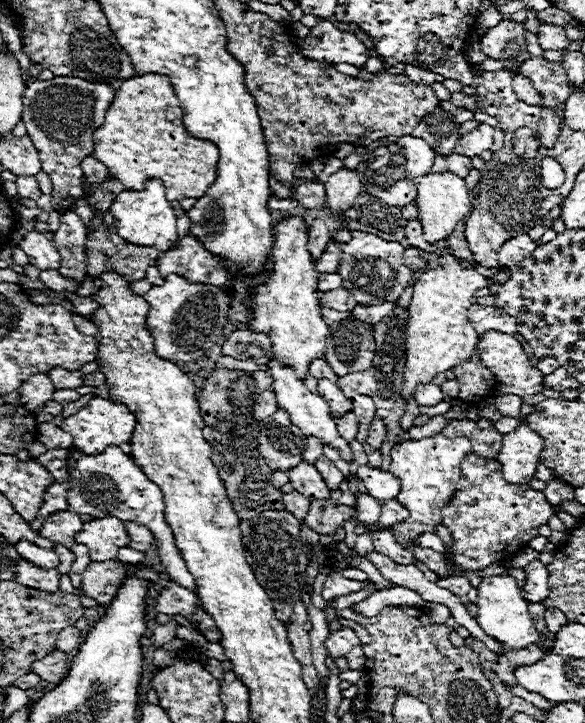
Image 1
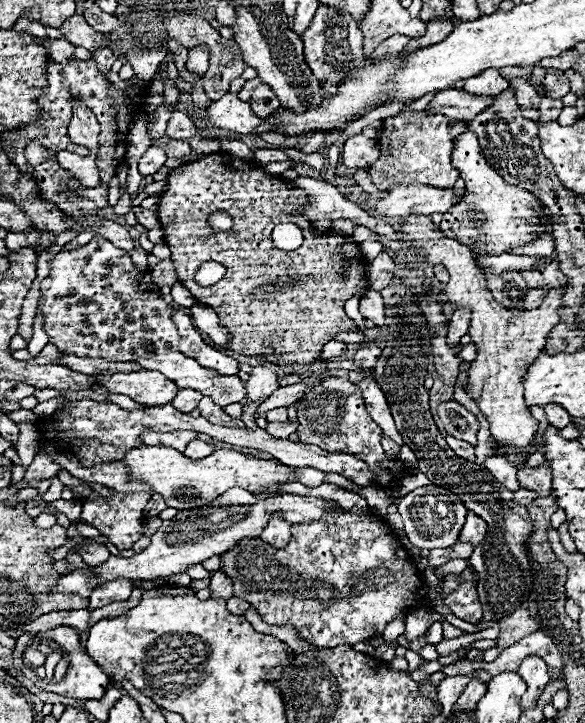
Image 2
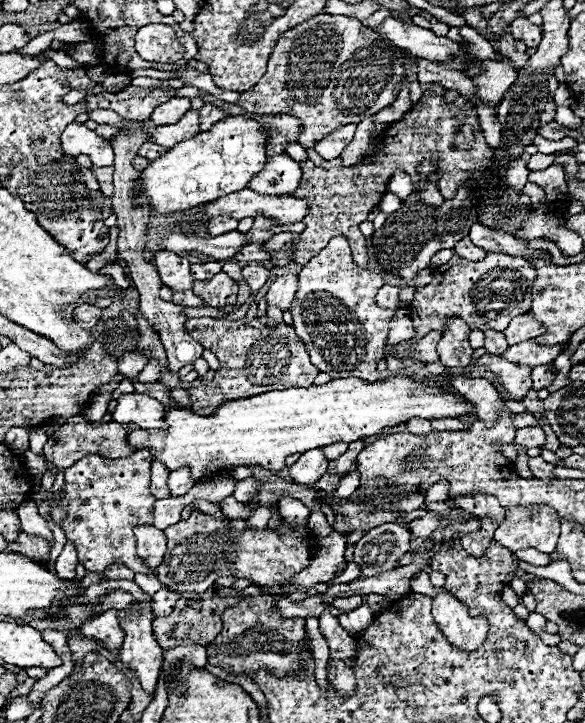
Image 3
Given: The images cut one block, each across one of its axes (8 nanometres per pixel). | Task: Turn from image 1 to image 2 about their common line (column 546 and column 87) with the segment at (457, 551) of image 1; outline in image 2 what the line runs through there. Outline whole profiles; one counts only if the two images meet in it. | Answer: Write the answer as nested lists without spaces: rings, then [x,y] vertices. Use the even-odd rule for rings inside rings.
[[[94,492],[94,498],[82,504],[82,516],[80,520],[92,524],[94,528],[100,530],[100,534],[104,534],[108,538],[108,542],[112,542],[118,550],[130,550],[132,544],[142,536],[142,526],[136,526],[136,520],[144,518],[144,510],[146,502],[151,498],[149,492],[130,492],[130,494],[122,494],[116,492],[114,498],[100,498]]]

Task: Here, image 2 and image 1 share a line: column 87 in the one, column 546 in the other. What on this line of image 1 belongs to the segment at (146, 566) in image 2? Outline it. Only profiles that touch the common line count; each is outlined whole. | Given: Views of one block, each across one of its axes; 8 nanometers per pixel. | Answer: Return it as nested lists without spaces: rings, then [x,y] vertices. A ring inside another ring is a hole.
[[[532,560],[528,566],[524,566],[526,572],[526,584],[522,588],[522,594],[528,602],[542,602],[548,594],[548,570],[540,560]]]

